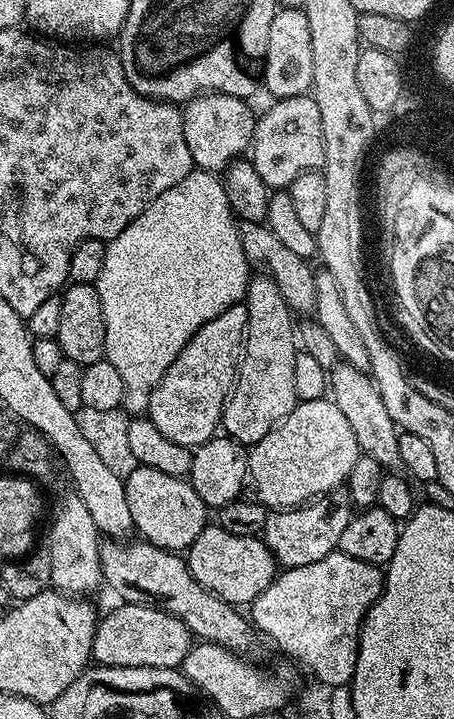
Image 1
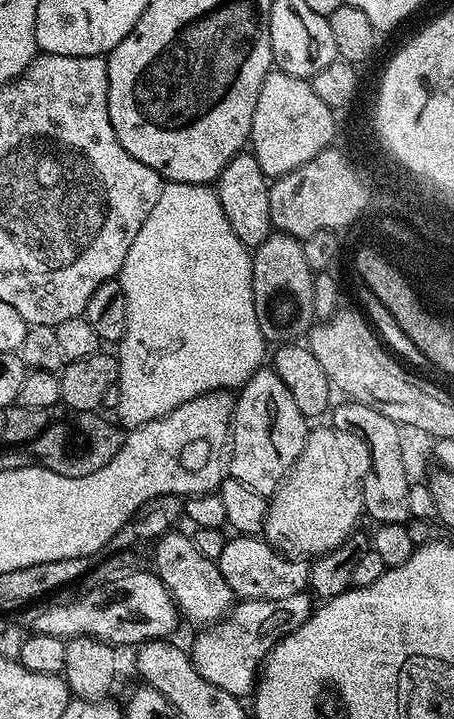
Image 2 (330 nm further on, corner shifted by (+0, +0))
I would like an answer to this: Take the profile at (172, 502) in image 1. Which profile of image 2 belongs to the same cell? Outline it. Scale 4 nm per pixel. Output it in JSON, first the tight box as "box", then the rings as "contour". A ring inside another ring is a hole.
{"box":[154,530,234,626],"contour":[[[169,530],[155,541],[156,565],[154,571],[157,578],[168,587],[168,593],[176,602],[176,607],[185,621],[196,626],[215,624],[224,619],[234,604],[230,586],[226,586],[226,578],[222,578],[222,570],[217,561],[202,558],[198,548],[194,546],[191,535]]]}

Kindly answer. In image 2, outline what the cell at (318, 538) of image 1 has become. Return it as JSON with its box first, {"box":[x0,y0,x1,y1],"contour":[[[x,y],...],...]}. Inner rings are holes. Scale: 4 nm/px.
{"box":[218,534,309,600],"contour":[[[236,534],[225,539],[218,563],[222,578],[226,578],[226,586],[230,586],[233,597],[240,600],[290,598],[290,594],[298,594],[308,588],[309,565],[303,559],[289,559],[260,536]]]}

